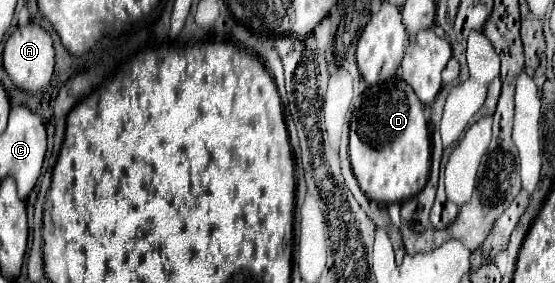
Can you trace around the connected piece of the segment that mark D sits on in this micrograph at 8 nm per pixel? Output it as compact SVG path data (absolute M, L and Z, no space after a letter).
M399 78L369 86L363 94L361 106L355 108L351 116L351 132L349 132L349 152L351 152L351 166L355 178L369 200L391 204L403 202L423 190L429 176L431 166L431 138L427 120L423 116L423 104L415 98L415 92Z

